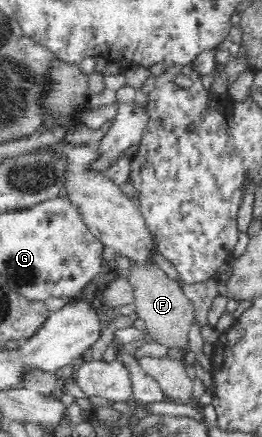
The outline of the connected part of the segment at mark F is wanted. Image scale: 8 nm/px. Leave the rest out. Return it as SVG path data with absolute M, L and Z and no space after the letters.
M150 257L147 262L138 263L129 259L128 277L135 294L135 313L146 324L146 333L152 339L169 348L186 348L188 346L188 334L194 323L194 306L192 299L182 291L182 286L176 280L168 278L168 274L162 271Z

